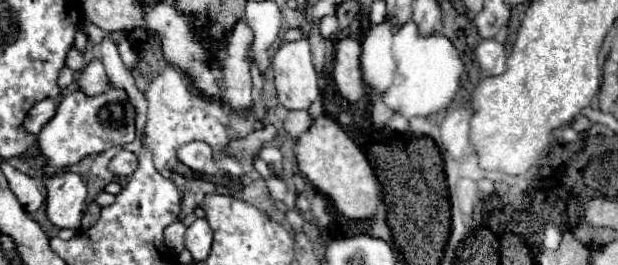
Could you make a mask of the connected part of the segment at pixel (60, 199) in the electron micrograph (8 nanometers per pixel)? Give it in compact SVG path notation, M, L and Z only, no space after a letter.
M60 174L44 180L46 214L56 228L78 230L86 204L86 186L80 174Z

